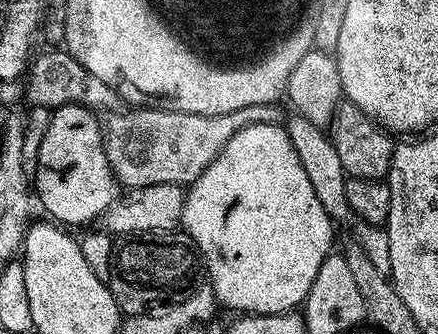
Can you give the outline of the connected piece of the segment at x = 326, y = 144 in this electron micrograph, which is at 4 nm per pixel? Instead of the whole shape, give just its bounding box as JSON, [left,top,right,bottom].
[288,118,391,274]

